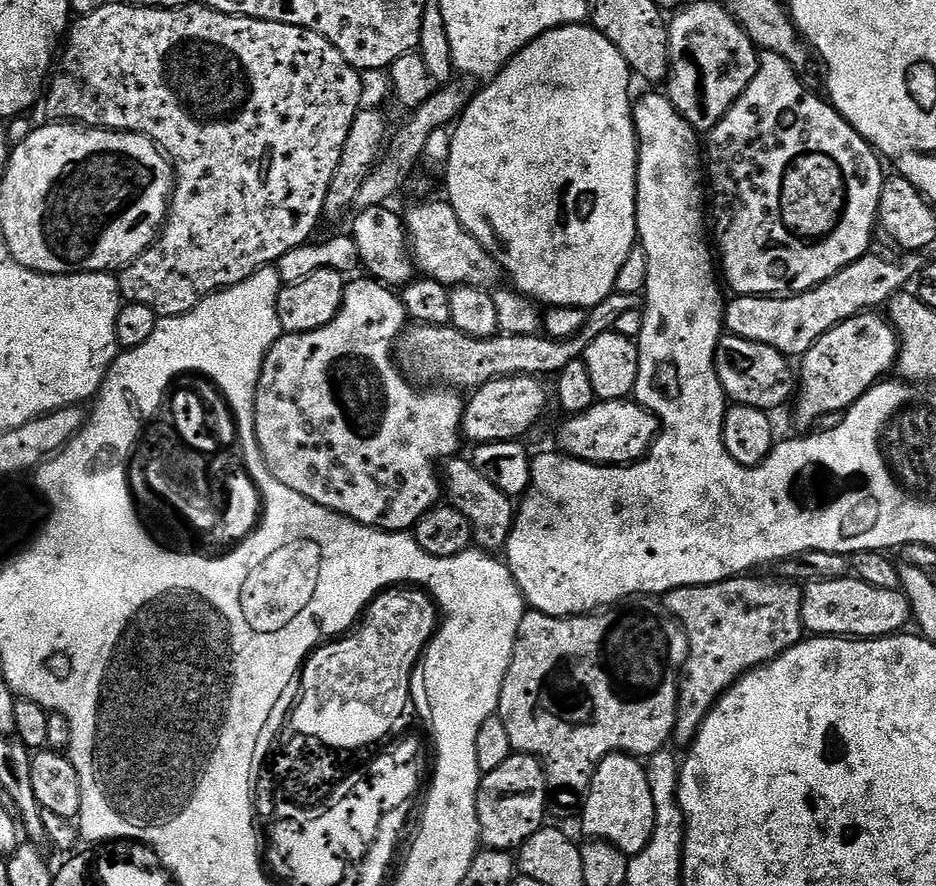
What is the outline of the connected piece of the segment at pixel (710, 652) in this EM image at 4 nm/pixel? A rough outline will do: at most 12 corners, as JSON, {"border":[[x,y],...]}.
{"border":[[741,574],[664,607],[690,655],[675,743],[805,639],[804,589]]}

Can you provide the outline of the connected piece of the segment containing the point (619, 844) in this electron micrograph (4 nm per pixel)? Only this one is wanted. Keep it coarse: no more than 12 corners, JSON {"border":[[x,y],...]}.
{"border":[[626,752],[598,766],[585,837],[629,858],[654,834],[647,767]]}

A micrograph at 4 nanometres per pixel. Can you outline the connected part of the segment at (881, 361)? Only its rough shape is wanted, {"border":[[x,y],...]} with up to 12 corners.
{"border":[[869,310],[802,357],[796,416],[843,413],[895,365],[896,329]]}

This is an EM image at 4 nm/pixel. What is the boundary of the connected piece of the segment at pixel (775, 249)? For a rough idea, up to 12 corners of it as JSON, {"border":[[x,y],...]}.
{"border":[[786,57],[706,136],[737,296],[869,255],[881,157]]}

